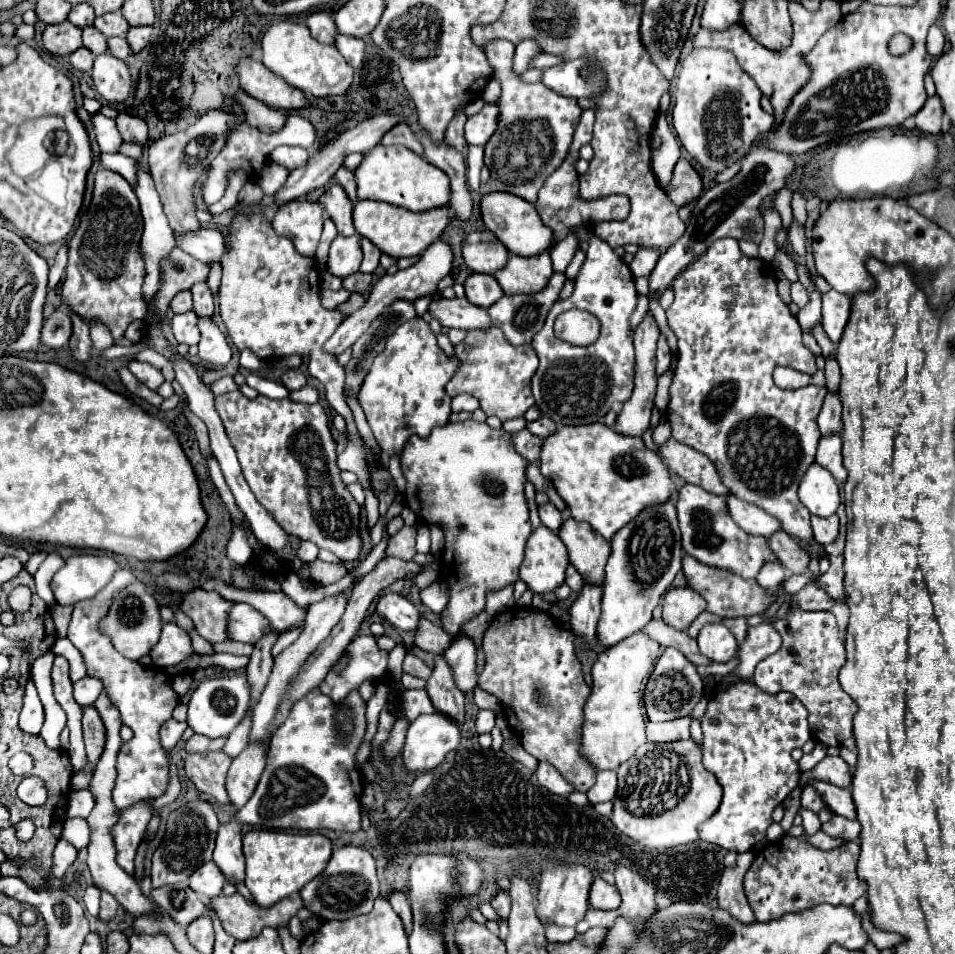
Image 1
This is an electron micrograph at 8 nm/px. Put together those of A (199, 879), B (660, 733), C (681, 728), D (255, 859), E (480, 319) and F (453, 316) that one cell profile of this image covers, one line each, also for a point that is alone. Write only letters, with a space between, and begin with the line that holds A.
A
B C
D
E F

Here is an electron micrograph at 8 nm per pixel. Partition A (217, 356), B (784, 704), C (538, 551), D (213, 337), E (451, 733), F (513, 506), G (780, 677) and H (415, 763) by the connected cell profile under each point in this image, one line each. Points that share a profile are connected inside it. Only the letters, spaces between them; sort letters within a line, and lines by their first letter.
A D
B
C
E H
F
G

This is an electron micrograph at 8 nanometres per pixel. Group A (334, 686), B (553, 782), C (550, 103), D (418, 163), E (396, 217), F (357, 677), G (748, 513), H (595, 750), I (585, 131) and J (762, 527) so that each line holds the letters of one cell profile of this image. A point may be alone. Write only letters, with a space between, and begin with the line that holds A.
A F
B
C
D
E
G J
H
I

